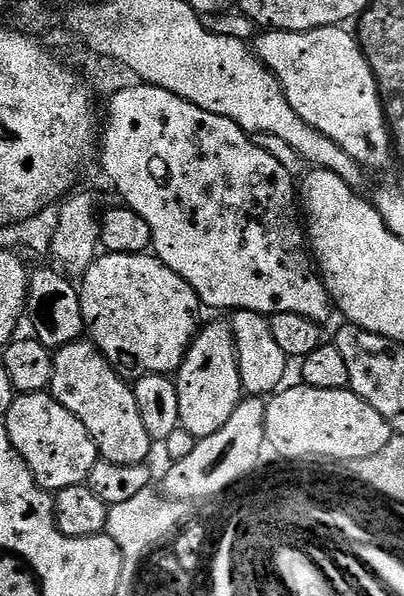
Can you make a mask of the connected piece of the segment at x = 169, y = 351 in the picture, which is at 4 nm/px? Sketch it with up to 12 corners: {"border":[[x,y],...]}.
{"border":[[154,254],[82,272],[90,342],[123,377],[171,375],[195,290]]}

